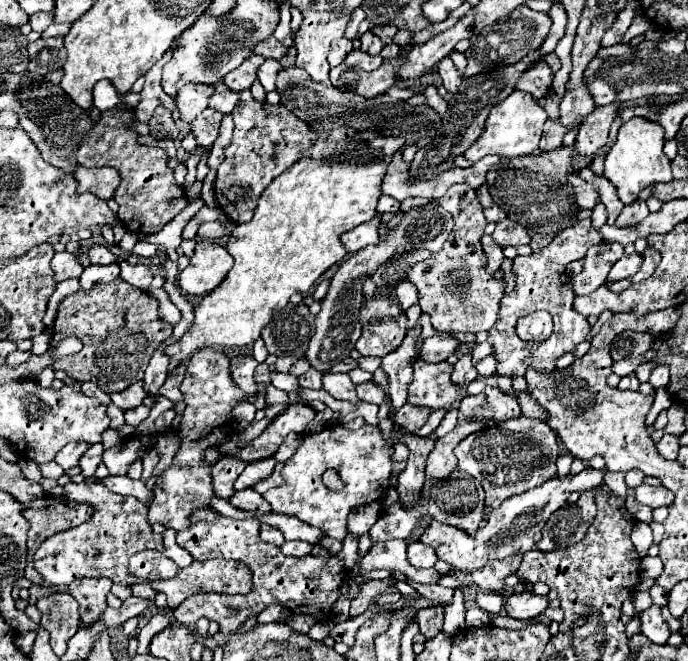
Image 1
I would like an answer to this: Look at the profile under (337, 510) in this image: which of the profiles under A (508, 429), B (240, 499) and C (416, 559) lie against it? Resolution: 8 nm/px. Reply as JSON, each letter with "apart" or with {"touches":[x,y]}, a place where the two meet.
{"A":"apart","B":{"touches":[267,501]},"C":"apart"}

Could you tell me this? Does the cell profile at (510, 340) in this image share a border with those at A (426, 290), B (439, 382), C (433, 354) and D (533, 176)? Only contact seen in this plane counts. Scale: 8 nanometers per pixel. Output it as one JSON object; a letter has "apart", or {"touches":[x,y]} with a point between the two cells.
{"A":{"touches":[499,313]},"B":"apart","C":"apart","D":{"touches":[548,243]}}

